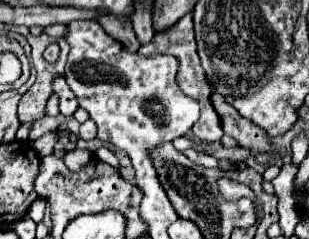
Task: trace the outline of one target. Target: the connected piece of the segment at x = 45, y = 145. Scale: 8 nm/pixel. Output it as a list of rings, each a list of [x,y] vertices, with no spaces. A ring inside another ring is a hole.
[[[56,132],[44,134],[40,139],[33,142],[32,148],[37,152],[40,158],[54,153],[54,145],[59,137]]]

